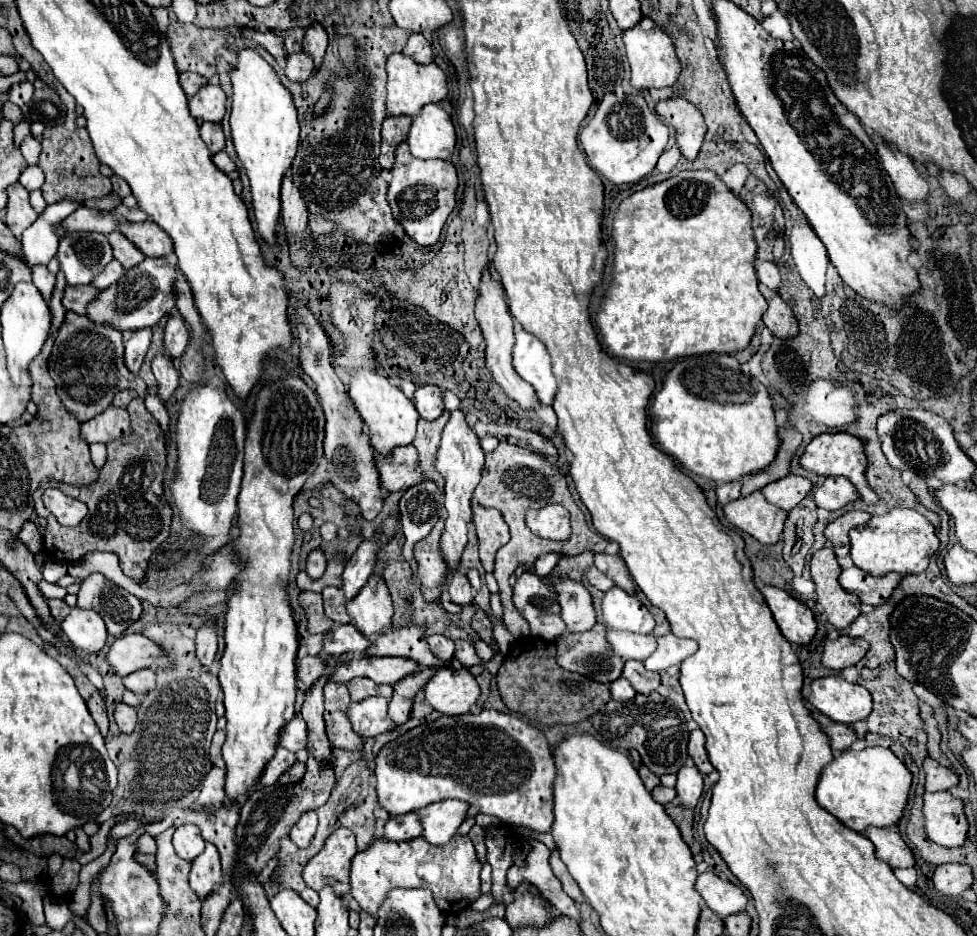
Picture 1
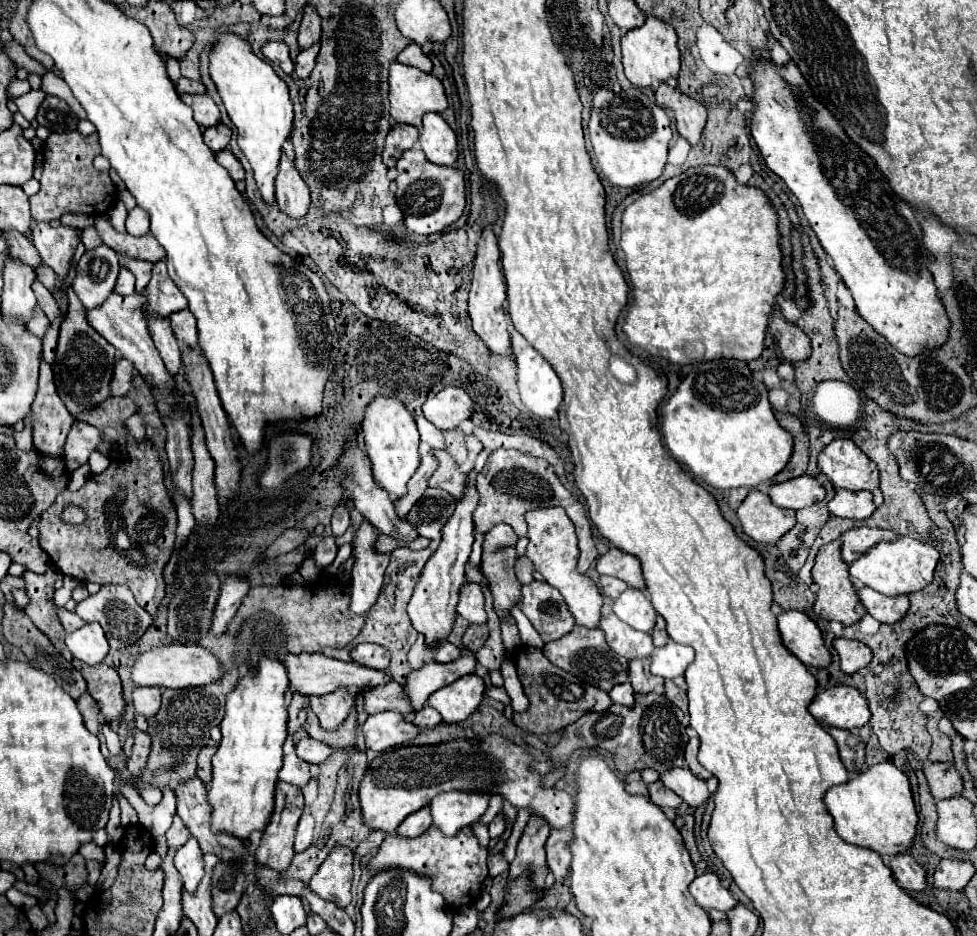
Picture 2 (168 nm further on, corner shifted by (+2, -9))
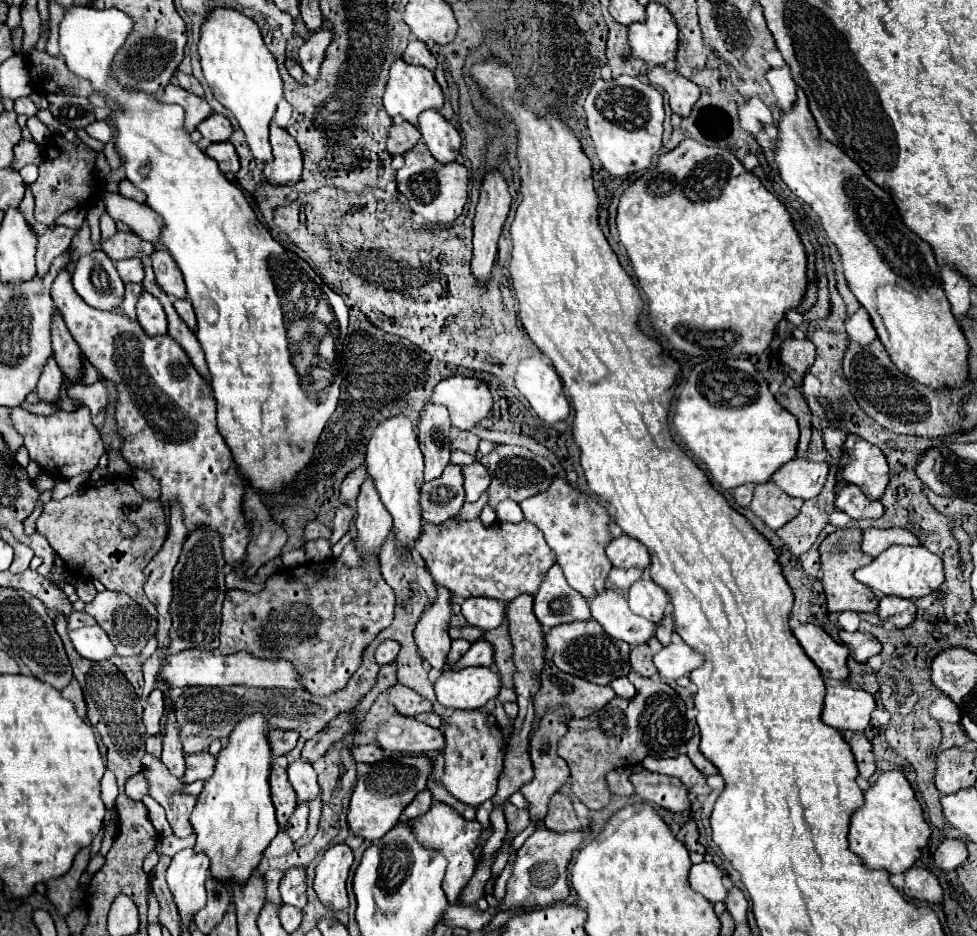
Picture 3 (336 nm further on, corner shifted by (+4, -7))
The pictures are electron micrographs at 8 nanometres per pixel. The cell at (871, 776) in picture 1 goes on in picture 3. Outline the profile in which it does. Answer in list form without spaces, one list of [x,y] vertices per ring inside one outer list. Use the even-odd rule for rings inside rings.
[[[883,772],[869,790],[865,790],[865,802],[851,814],[849,848],[865,860],[869,868],[885,868],[889,874],[905,872],[911,868],[931,834],[929,824],[923,818],[923,810],[915,798],[915,792],[903,772]]]

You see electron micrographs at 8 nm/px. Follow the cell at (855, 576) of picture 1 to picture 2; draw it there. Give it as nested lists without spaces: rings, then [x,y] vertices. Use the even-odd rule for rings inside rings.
[[[861,588],[857,590],[857,596],[861,598],[863,606],[867,608],[867,612],[877,618],[883,624],[893,624],[899,622],[907,610],[909,610],[909,598],[907,596],[883,596],[871,588]]]

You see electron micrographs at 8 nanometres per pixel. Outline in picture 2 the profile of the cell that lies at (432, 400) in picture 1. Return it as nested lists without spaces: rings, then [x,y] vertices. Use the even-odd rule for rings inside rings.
[[[449,386],[423,404],[423,416],[439,430],[453,430],[473,414],[473,398],[457,386]]]

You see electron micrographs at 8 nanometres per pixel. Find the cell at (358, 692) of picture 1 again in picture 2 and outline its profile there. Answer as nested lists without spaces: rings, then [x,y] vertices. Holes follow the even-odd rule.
[[[387,682],[385,686],[375,686],[373,690],[365,692],[365,712],[377,714],[385,710],[401,712],[403,716],[413,714],[413,704],[405,698],[405,690],[397,682]]]

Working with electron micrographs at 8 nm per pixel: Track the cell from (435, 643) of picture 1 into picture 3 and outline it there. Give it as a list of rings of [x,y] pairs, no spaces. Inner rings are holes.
[[[453,640],[451,642],[451,652],[447,654],[447,664],[455,664],[455,660],[459,660],[459,656],[463,656],[469,646],[471,644],[467,640]]]

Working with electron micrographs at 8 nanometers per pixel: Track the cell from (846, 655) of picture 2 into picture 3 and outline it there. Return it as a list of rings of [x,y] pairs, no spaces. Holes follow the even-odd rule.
[[[841,630],[839,638],[851,650],[851,654],[853,654],[853,658],[857,662],[867,662],[867,658],[871,658],[871,656],[875,656],[875,654],[881,652],[879,640],[875,636],[871,636],[871,634]]]

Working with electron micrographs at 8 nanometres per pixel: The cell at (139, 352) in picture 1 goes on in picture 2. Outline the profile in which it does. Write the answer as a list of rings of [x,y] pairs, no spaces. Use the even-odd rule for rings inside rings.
[[[121,358],[121,360],[115,364],[115,368],[113,368],[113,378],[111,378],[111,384],[109,384],[111,396],[125,396],[125,392],[127,392],[129,386],[131,386],[133,374],[135,374],[133,362]]]

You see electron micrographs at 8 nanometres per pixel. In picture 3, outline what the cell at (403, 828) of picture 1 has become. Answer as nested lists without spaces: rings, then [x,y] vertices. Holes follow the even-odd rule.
[[[423,790],[423,792],[419,792],[419,798],[415,798],[415,800],[403,810],[403,816],[405,816],[407,820],[415,820],[415,818],[423,816],[423,814],[431,808],[431,804],[433,804],[431,792],[429,792],[429,790]]]

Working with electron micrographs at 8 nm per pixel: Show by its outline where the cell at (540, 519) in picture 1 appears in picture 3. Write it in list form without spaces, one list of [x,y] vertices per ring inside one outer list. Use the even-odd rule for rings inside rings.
[[[555,478],[547,492],[523,500],[519,506],[525,520],[535,524],[543,532],[545,542],[555,552],[557,564],[561,566],[567,584],[577,590],[587,602],[601,594],[607,582],[607,572],[613,568],[605,556],[605,546],[609,542],[607,510],[597,502],[587,506],[585,498],[577,490],[573,490],[567,480],[561,478]]]

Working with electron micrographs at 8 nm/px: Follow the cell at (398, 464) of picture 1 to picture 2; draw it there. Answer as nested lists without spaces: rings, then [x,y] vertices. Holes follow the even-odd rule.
[[[431,450],[431,452],[435,452],[435,458],[439,460],[439,468],[435,470],[433,478],[429,480],[429,486],[443,488],[453,498],[461,498],[461,494],[465,494],[465,486],[469,482],[467,474],[461,472],[459,464],[447,452],[443,452],[443,450]]]

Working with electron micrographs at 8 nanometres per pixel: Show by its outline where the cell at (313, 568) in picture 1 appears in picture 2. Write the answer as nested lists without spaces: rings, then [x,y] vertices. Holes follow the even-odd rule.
[[[325,536],[313,550],[313,558],[319,568],[325,568],[327,564],[331,564],[335,560],[335,554],[337,554],[337,538],[335,536]]]

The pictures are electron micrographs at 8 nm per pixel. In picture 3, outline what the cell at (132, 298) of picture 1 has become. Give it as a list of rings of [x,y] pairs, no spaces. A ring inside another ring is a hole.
[[[159,248],[159,250],[153,252],[151,260],[153,260],[153,272],[155,272],[155,280],[157,280],[159,288],[171,300],[183,300],[183,298],[187,298],[183,276],[181,276],[179,268],[175,268],[171,256],[167,256],[167,252],[163,252]]]

